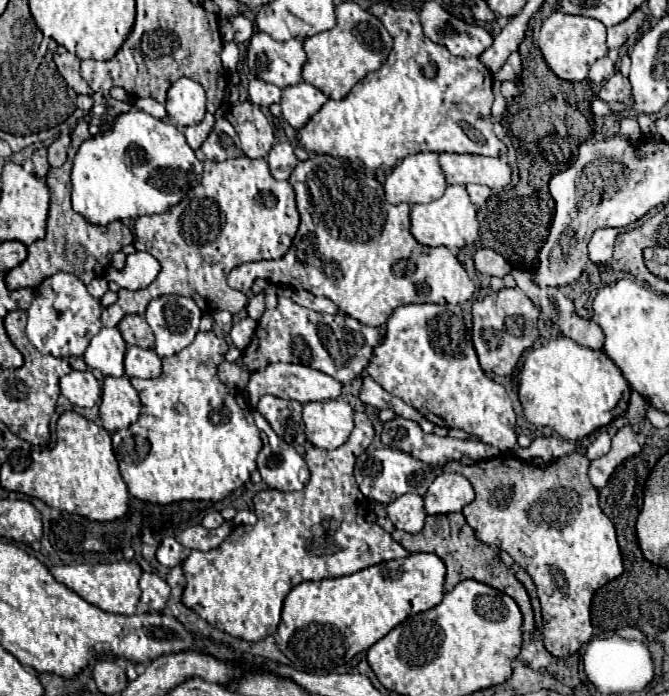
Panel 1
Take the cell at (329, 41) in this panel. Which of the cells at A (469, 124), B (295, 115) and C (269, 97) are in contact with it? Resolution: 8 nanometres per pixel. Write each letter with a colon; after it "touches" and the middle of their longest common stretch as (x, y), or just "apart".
A: touches (384, 60)
B: touches (316, 87)
C: apart

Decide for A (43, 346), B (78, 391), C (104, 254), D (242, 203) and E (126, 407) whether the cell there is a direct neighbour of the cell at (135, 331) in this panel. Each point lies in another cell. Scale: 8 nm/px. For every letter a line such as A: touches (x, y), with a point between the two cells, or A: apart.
A: apart
B: apart
C: apart
D: touches (130, 314)
E: apart

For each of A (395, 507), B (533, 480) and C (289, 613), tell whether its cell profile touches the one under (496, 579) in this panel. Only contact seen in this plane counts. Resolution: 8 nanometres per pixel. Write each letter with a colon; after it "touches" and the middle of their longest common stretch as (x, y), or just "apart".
A: touches (417, 531)
B: touches (474, 531)
C: touches (440, 559)

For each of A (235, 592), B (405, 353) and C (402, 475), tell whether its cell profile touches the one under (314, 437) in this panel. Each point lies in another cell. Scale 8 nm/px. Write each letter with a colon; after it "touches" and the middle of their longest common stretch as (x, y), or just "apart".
A: touches (339, 445)
B: apart
C: apart

